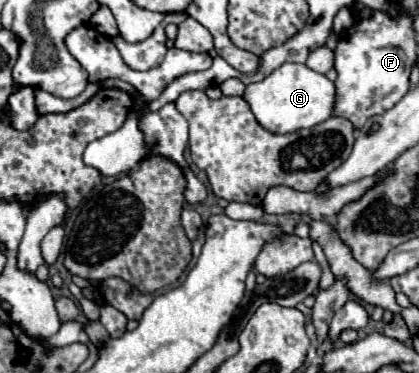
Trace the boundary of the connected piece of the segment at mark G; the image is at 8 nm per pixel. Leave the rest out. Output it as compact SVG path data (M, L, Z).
M283 64L261 82L249 84L243 98L249 102L257 122L275 134L289 134L317 126L333 116L335 84L305 64Z

